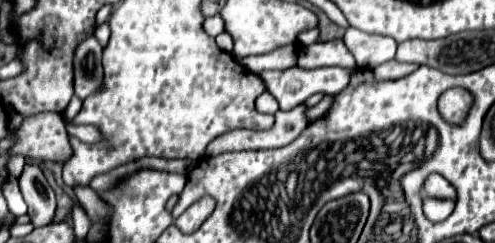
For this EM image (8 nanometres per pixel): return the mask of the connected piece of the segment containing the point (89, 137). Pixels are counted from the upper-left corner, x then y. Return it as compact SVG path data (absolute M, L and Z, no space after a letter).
M66 122L66 126L68 126L68 132L84 144L98 144L100 138L102 138L100 130L96 126L74 126L70 122Z

